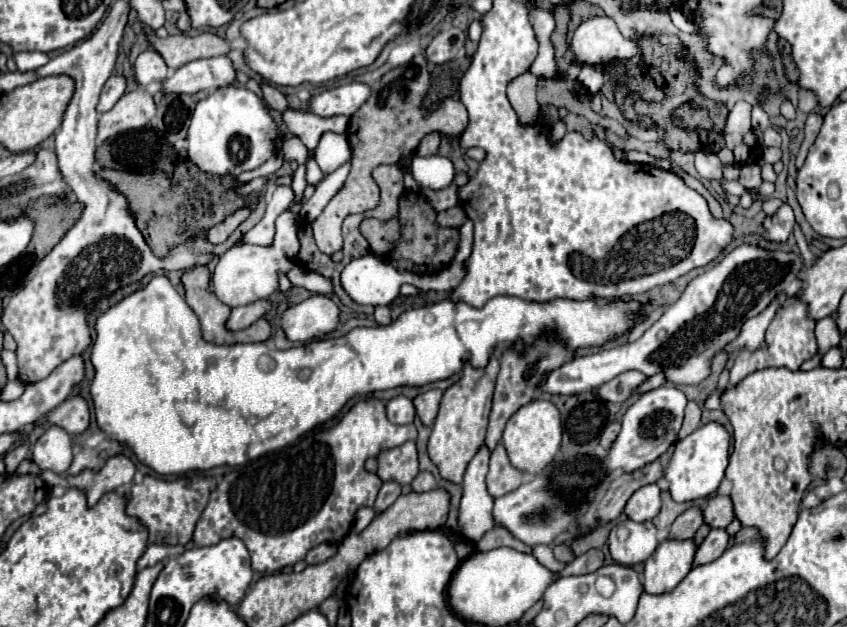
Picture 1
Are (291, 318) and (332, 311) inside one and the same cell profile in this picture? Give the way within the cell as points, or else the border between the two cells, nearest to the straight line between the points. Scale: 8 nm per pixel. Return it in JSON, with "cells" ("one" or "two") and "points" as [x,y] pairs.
{"cells":"one","points":[[312,313]]}

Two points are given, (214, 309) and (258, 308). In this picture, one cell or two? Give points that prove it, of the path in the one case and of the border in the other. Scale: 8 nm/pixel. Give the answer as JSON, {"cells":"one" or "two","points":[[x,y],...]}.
{"cells":"two","points":[[233,309],[226,324],[228,330],[231,331],[248,329],[260,318],[265,317]]}

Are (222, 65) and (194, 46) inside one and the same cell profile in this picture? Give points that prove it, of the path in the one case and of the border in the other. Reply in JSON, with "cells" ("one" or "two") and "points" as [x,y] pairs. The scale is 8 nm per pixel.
{"cells":"two","points":[[170,72],[176,71],[178,68],[184,67],[184,64],[192,63],[194,60],[228,55]]}

